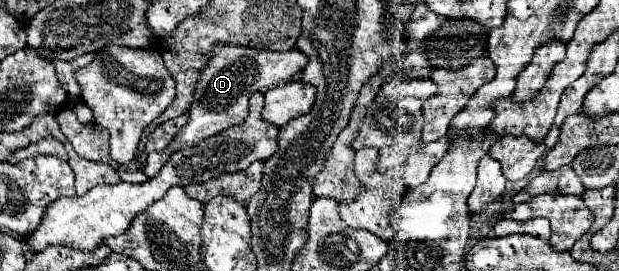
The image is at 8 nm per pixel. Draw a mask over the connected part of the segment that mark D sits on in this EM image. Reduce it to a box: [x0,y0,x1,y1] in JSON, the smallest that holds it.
[142,44,308,178]

